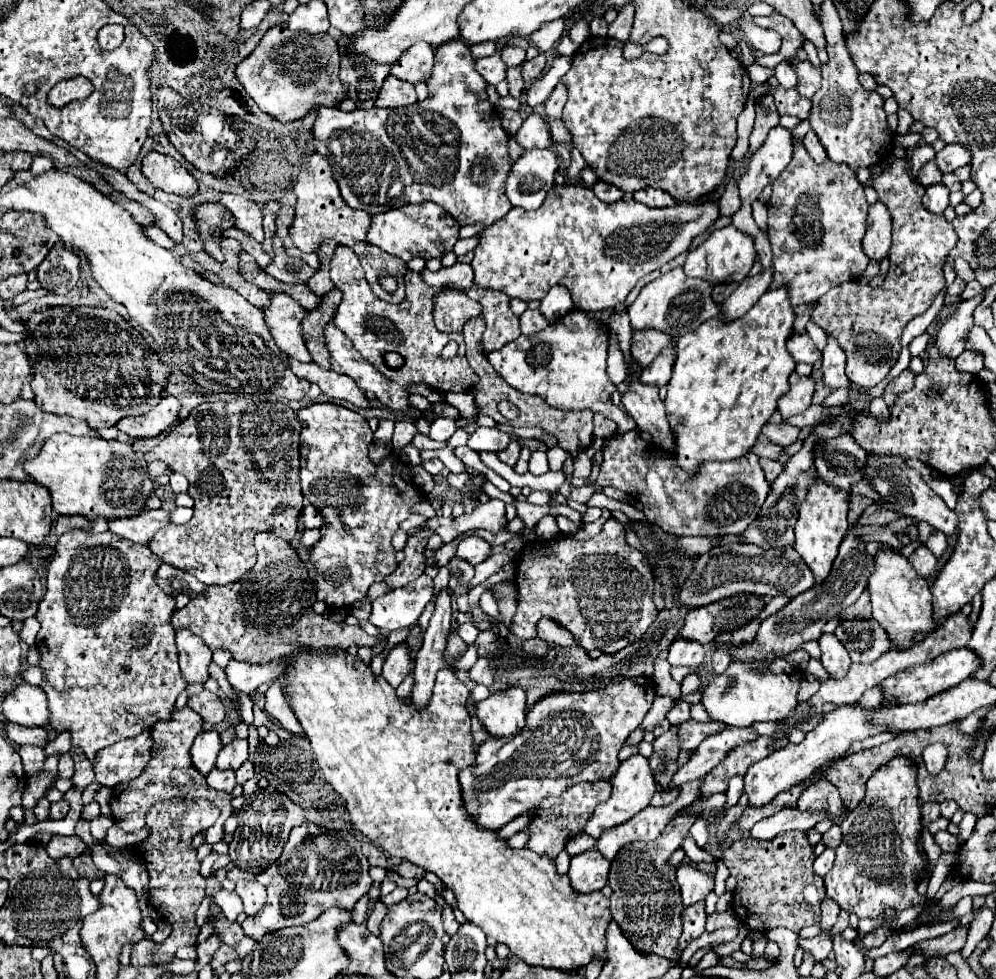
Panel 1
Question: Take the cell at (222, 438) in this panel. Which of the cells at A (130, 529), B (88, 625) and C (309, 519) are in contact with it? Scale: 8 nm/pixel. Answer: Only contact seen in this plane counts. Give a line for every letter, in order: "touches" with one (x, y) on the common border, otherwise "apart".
A: touches (156, 532)
B: touches (155, 554)
C: touches (300, 515)

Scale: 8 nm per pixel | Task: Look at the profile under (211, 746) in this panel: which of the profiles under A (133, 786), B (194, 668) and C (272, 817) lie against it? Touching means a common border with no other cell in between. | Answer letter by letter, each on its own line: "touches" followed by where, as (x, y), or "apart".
A: touches (192, 759)
B: apart
C: apart

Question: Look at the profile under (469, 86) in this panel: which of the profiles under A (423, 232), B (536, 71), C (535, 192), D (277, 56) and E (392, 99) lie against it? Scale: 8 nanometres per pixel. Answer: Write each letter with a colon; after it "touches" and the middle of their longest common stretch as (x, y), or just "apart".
A: touches (422, 202)
B: apart
C: touches (504, 185)
D: touches (324, 105)
E: touches (395, 107)

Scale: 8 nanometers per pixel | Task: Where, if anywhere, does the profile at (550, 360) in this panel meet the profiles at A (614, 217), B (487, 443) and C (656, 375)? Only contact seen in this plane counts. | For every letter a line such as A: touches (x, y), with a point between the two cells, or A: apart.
A: touches (579, 309)
B: apart
C: apart

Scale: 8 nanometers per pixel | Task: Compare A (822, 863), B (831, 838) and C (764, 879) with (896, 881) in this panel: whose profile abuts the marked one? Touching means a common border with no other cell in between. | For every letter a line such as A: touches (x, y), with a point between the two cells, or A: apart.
A: touches (832, 865)
B: touches (841, 836)
C: touches (824, 886)

